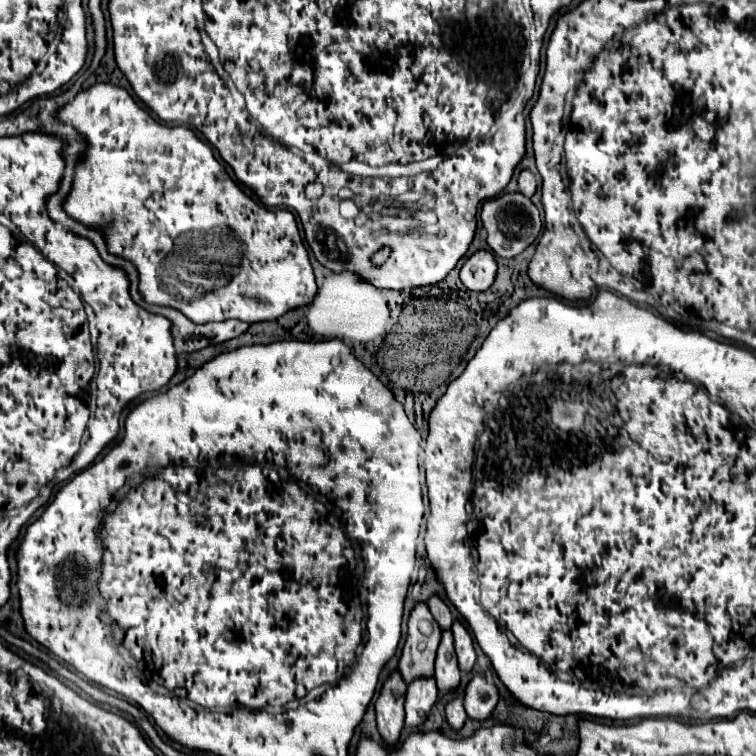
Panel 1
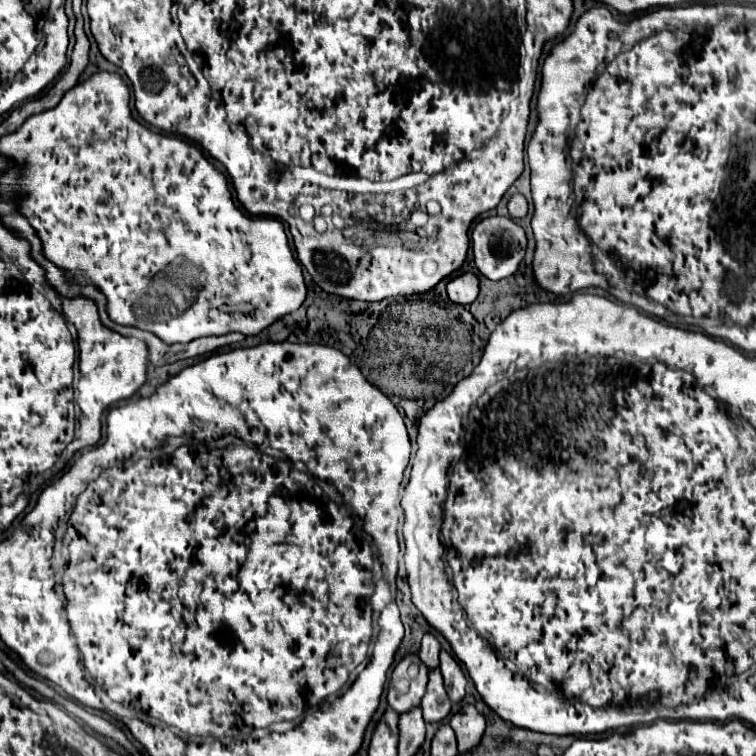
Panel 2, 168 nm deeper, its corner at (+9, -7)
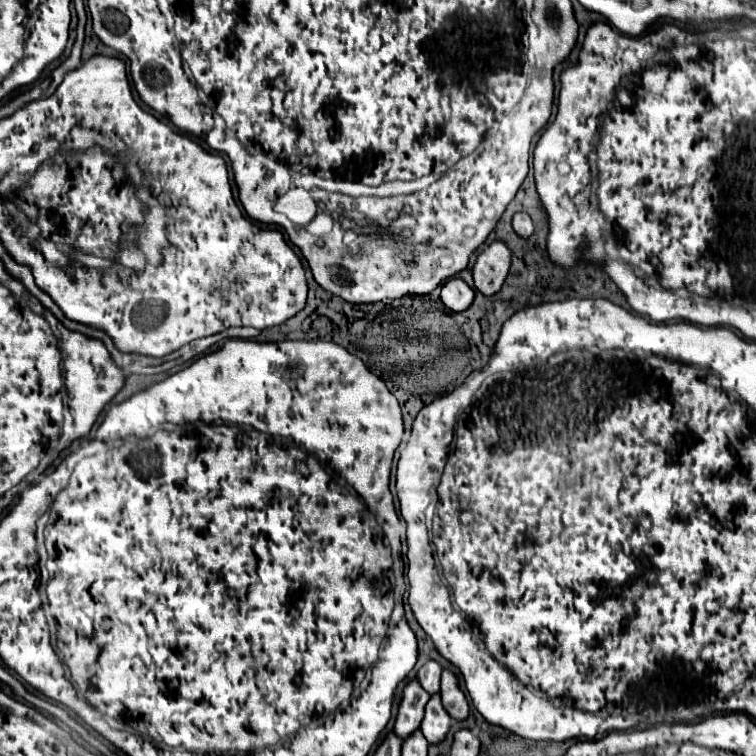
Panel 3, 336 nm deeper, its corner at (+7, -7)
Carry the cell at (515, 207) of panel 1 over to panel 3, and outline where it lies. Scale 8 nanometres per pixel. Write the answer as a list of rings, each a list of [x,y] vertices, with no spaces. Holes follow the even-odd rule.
[[[493,241],[477,257],[477,263],[473,267],[475,289],[481,291],[485,297],[495,295],[509,273],[509,265],[511,265],[511,251],[505,247],[505,243]]]

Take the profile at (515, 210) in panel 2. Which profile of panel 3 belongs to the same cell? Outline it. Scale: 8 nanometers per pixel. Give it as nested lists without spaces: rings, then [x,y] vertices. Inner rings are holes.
[[[515,213],[513,215],[513,231],[527,243],[529,239],[531,239],[531,235],[533,235],[533,221],[531,221],[531,217],[527,215],[527,213]]]

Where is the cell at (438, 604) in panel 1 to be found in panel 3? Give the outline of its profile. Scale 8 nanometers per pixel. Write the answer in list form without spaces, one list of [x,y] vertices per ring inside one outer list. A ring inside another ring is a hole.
[[[427,661],[419,669],[419,683],[421,683],[421,687],[429,695],[435,695],[435,693],[439,693],[439,681],[441,681],[441,667],[439,667],[439,663]]]

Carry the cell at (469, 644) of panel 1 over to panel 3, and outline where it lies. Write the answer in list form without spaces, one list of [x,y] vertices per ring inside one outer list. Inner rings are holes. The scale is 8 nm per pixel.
[[[445,669],[441,677],[441,701],[445,711],[455,719],[455,721],[465,721],[469,715],[469,703],[463,695],[463,691],[457,685],[457,677]]]

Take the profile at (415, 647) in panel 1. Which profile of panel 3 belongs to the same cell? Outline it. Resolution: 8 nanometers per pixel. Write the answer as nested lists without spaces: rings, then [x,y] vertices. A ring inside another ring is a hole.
[[[411,681],[403,691],[403,701],[399,705],[399,715],[395,721],[395,735],[401,739],[407,739],[413,731],[419,729],[425,705],[429,701],[429,695],[423,691],[419,681]]]

